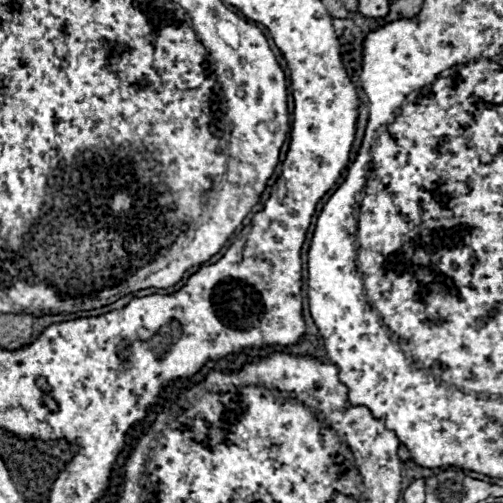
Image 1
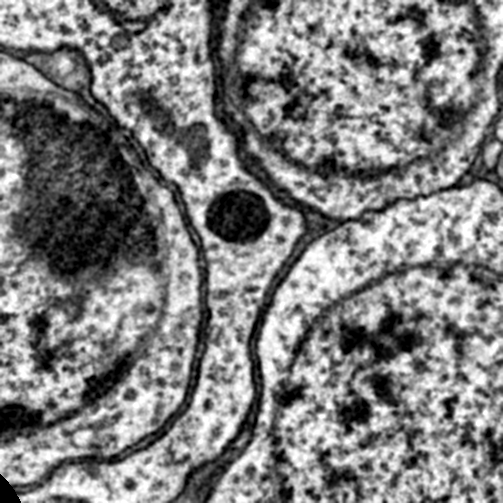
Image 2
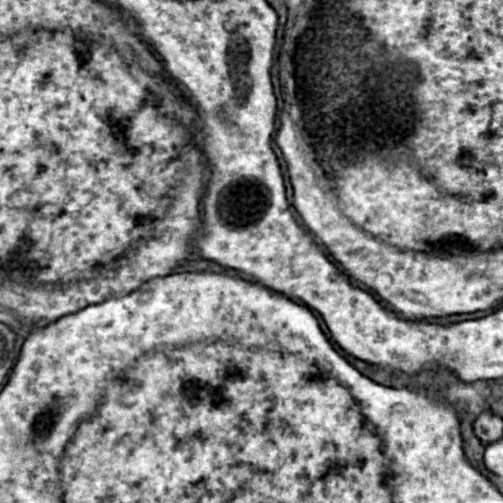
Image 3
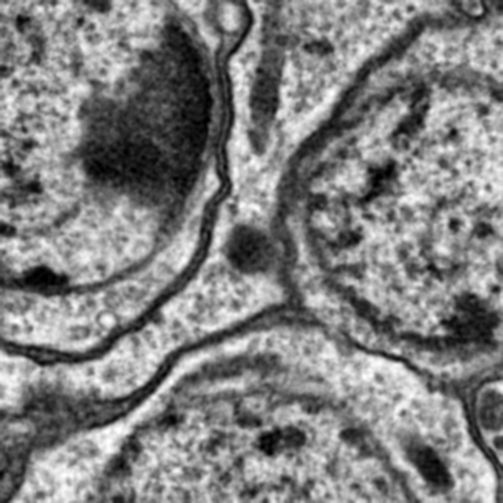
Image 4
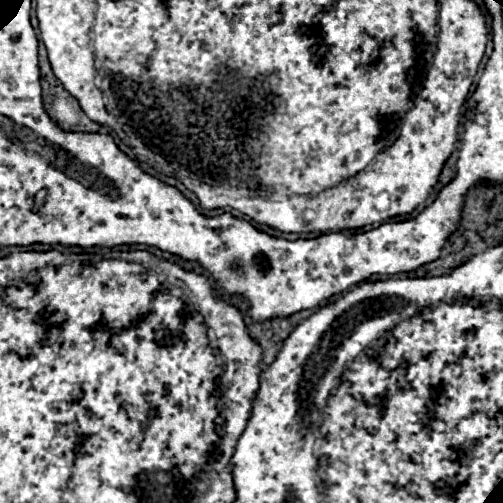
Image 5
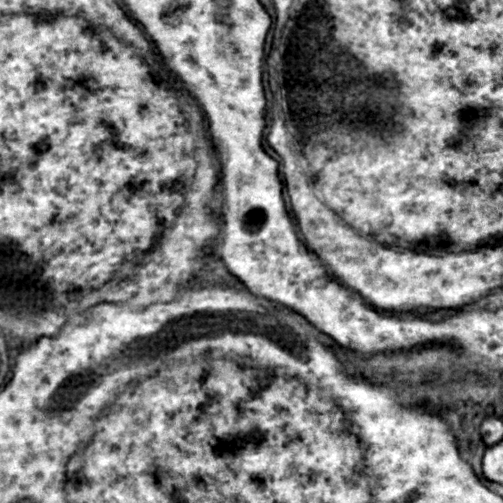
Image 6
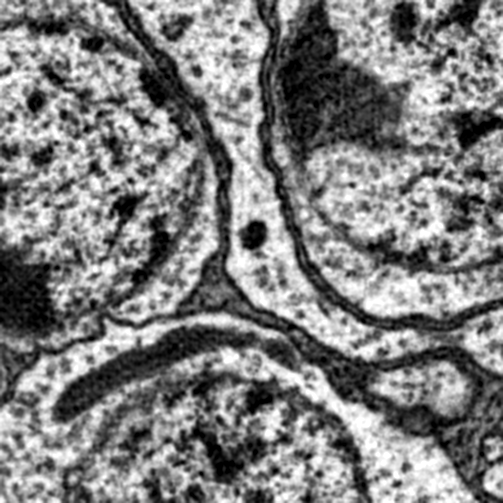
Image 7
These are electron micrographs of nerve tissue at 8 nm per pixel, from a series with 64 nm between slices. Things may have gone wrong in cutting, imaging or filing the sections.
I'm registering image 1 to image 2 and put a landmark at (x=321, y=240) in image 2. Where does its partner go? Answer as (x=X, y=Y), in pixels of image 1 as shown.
(x=320, y=328)

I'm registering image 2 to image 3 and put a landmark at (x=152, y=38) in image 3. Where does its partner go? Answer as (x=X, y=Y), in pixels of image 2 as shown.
(x=203, y=31)

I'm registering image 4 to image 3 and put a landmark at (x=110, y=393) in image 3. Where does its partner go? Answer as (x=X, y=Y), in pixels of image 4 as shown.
(x=373, y=445)

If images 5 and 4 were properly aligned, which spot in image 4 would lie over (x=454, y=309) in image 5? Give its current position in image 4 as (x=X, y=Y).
(x=148, y=444)

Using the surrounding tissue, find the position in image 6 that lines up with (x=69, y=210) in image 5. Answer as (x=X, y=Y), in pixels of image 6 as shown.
(x=186, y=32)

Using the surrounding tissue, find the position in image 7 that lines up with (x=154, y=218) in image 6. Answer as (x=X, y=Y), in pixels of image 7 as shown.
(x=155, y=231)

